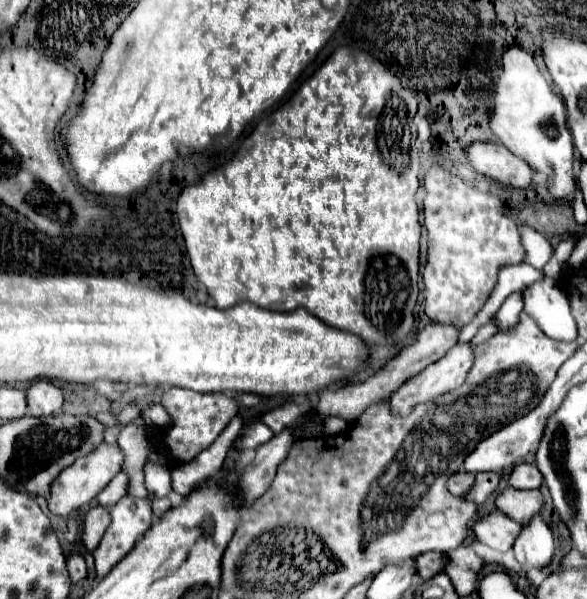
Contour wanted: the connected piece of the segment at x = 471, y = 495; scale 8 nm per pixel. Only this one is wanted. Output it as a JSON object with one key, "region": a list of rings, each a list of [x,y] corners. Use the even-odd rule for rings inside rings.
{"region":[[[477,473],[475,485],[465,495],[465,501],[473,501],[473,503],[481,505],[497,489],[499,479],[501,479],[501,473]]]}

